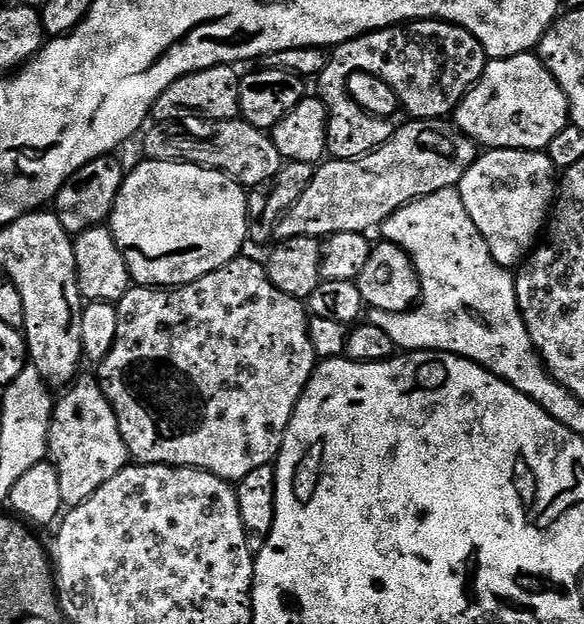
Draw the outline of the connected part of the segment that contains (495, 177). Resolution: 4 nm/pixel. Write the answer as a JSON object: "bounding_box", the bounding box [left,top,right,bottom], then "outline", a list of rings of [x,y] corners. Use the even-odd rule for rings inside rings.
{"bounding_box":[459,149,559,269],"outline":[[[489,149],[478,154],[471,169],[467,169],[467,173],[461,178],[459,190],[471,221],[475,221],[475,229],[479,229],[483,241],[487,241],[491,257],[495,257],[500,267],[517,269],[529,258],[546,230],[547,220],[559,190],[559,171],[545,151]]]}

